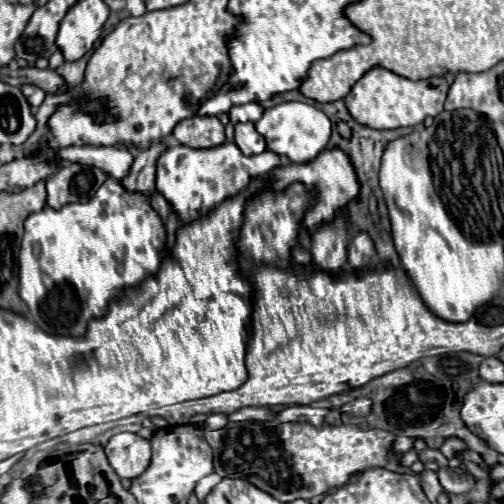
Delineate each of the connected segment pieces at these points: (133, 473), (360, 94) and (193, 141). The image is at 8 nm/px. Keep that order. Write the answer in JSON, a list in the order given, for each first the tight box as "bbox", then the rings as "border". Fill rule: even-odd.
[{"bbox":[104,433,150,479],"border":[[[118,433],[104,449],[110,465],[124,479],[138,477],[150,463],[150,443],[136,433]]]},{"bbox":[344,67,448,129],"border":[[[372,67],[352,85],[350,93],[344,97],[344,103],[360,125],[368,125],[372,129],[396,129],[418,125],[426,117],[436,117],[444,109],[446,93],[448,83],[444,81],[444,77],[412,81],[384,67]]]},{"bbox":[172,115,226,149],"border":[[[194,115],[180,121],[180,125],[176,125],[172,135],[178,143],[194,147],[194,149],[216,147],[226,141],[224,125],[216,117],[206,117],[206,115],[204,117]]]}]

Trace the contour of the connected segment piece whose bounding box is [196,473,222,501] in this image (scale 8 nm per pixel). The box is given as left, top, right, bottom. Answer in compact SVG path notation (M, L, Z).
M210 473L208 477L204 477L204 479L196 485L196 495L198 495L198 499L202 501L202 499L220 483L220 479L222 479L222 477L220 477L218 473Z

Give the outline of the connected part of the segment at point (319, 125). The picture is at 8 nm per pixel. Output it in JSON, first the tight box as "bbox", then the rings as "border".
{"bbox":[256,101,332,163],"border":[[[288,101],[274,105],[264,111],[262,119],[256,123],[256,131],[266,139],[266,149],[286,157],[290,163],[308,163],[328,145],[332,123],[314,105],[302,101]]]}

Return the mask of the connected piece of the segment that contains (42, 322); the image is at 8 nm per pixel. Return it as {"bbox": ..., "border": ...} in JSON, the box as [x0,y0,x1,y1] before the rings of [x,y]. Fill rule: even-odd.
{"bbox":[20,175,168,337],"border":[[[106,175],[104,185],[86,203],[70,203],[62,209],[44,207],[24,221],[24,239],[20,244],[20,297],[26,301],[32,319],[50,335],[82,337],[90,319],[102,317],[108,303],[124,289],[136,287],[144,277],[150,277],[168,255],[166,227],[158,211],[152,209],[150,197],[130,193],[124,185]]]}

